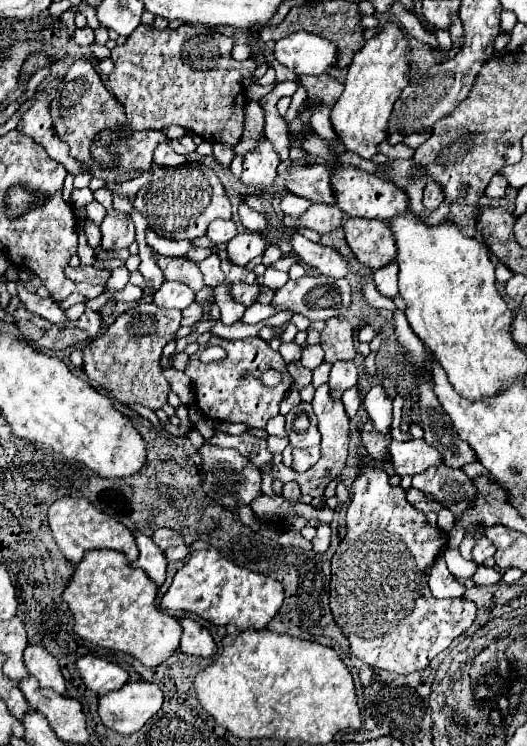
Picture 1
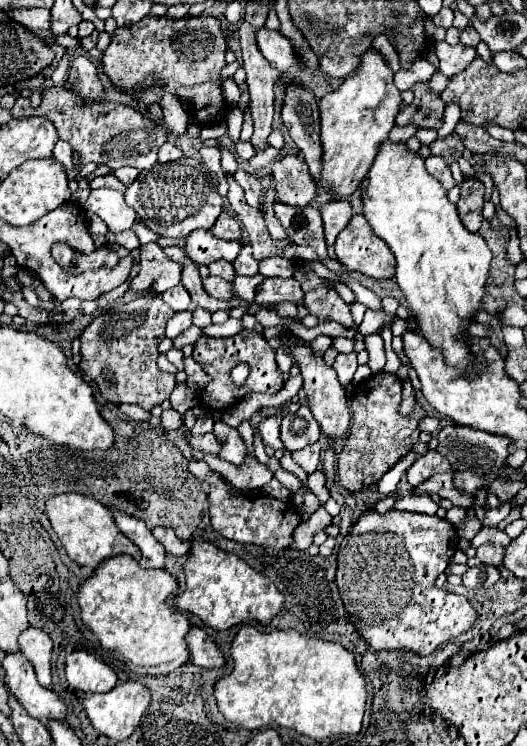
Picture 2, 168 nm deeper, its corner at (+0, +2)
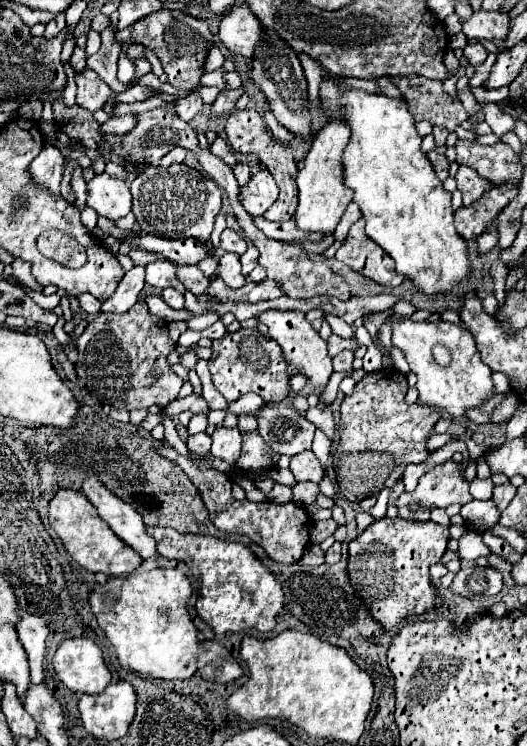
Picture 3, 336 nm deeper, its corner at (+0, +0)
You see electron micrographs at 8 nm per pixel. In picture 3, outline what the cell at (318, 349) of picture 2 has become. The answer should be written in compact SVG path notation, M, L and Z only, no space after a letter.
M325 312L323 318L325 318L325 322L331 326L331 330L333 330L335 334L339 334L339 336L343 336L343 338L349 338L349 336L351 336L353 328L351 328L343 318L333 316L333 314L327 314L327 312Z

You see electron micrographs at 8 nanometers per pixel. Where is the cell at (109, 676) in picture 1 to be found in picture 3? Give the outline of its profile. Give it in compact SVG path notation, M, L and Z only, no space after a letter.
M89 638L63 640L53 656L53 670L77 694L99 694L111 682L101 648Z

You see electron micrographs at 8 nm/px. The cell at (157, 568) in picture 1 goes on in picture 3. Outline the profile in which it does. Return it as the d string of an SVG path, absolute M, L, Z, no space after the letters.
M97 476L85 478L81 492L97 508L99 516L113 528L113 532L131 548L135 548L143 560L149 560L157 554L155 542L147 534L141 514L133 506L117 498L113 492L109 492Z

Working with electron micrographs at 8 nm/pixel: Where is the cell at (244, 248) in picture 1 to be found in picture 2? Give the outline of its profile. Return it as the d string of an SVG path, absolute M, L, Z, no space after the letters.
M197 230L187 236L187 244L183 248L195 264L207 266L221 258L227 262L233 262L237 258L237 254L241 252L243 244L239 240L215 238L209 230Z

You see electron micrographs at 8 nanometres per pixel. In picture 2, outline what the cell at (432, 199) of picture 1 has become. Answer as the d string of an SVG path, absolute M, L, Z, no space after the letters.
M429 156L429 158L425 160L425 168L427 168L427 172L429 172L433 178L437 178L437 180L443 184L445 190L451 190L451 188L455 186L455 180L453 180L453 176L451 176L449 166L447 166L439 156Z

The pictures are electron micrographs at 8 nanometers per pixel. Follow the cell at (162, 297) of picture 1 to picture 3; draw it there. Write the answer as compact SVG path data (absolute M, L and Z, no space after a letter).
M165 288L165 290L163 290L163 300L165 300L171 308L175 308L175 310L181 310L181 308L183 308L183 294L177 292L175 288Z

